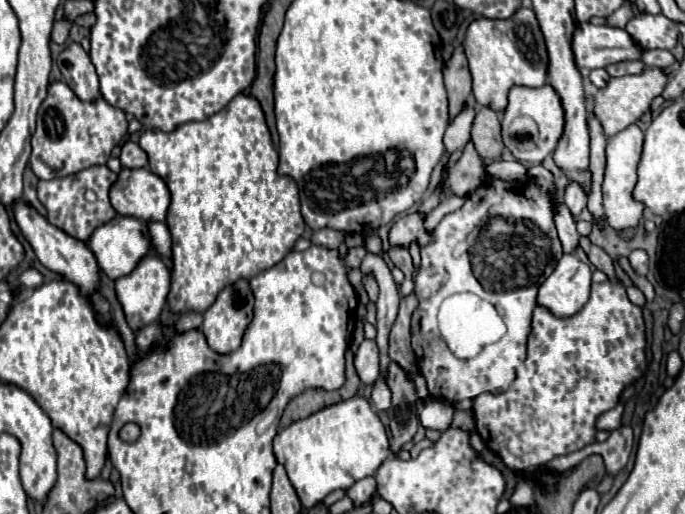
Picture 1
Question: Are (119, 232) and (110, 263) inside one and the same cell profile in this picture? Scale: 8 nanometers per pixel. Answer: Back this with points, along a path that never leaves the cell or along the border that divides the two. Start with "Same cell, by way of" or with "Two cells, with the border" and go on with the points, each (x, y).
Same cell, by way of (117, 250)

